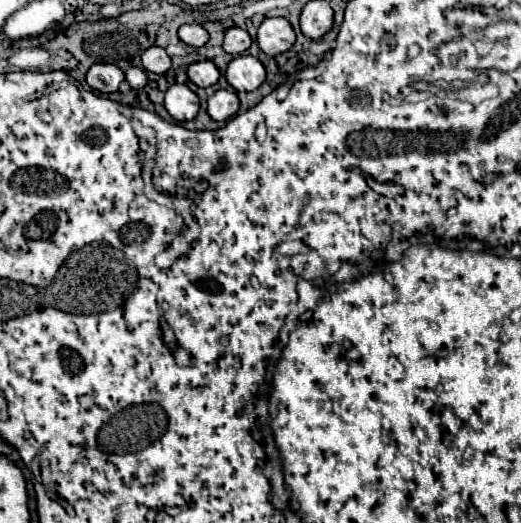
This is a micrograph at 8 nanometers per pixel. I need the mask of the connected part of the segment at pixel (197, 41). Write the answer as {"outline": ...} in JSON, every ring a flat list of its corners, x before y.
{"outline":[[187,24,179,28,179,38,193,48,201,48,207,44,209,40,209,32,201,26,201,24]]}

